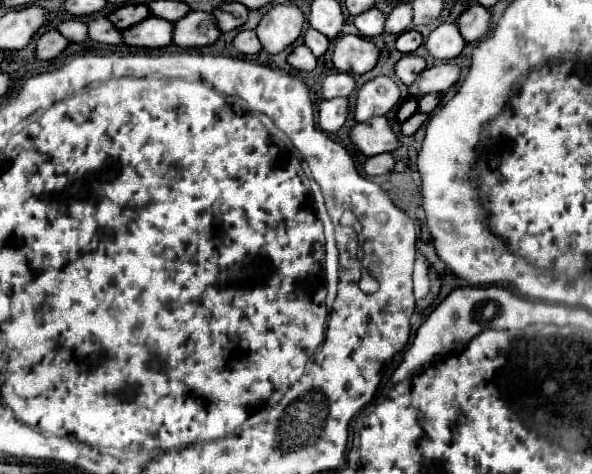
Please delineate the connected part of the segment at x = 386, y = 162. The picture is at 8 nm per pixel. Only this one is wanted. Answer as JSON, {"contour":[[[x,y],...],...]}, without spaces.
{"contour":[[[378,154],[378,156],[372,156],[366,160],[364,164],[364,172],[368,176],[380,176],[380,174],[388,174],[392,168],[394,168],[396,160],[392,154]]]}

